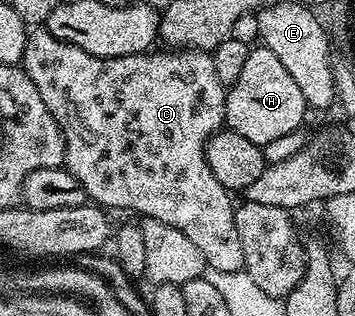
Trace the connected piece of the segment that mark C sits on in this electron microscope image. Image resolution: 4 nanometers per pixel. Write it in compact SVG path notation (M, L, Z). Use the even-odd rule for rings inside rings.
M33 28L28 31L19 65L25 71L25 75L35 84L42 104L57 121L57 127L61 130L61 138L65 142L63 169L78 182L96 205L108 208L110 211L134 210L135 213L141 214L142 219L149 218L162 221L163 224L173 225L199 248L205 266L218 269L219 272L239 272L245 269L245 261L243 260L243 244L239 241L239 231L235 229L234 195L225 190L223 184L219 184L219 180L215 180L215 172L211 172L205 159L205 151L213 135L222 129L225 120L227 88L219 80L219 75L215 73L212 53L184 48L165 52L169 54L157 53L146 52L129 56L115 56L114 58L100 58L99 56L91 56L91 52L83 52L83 48L75 48L71 44L60 42L58 38L51 36L51 32L47 29Z

